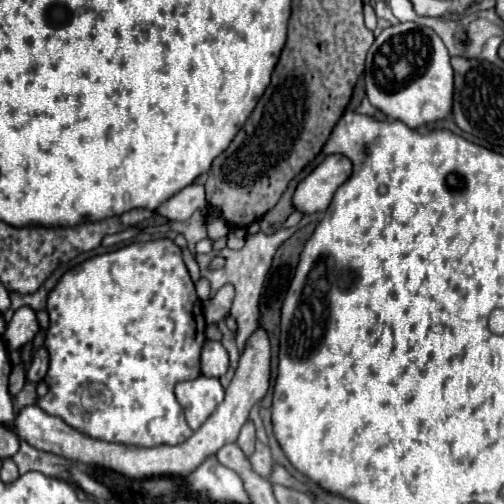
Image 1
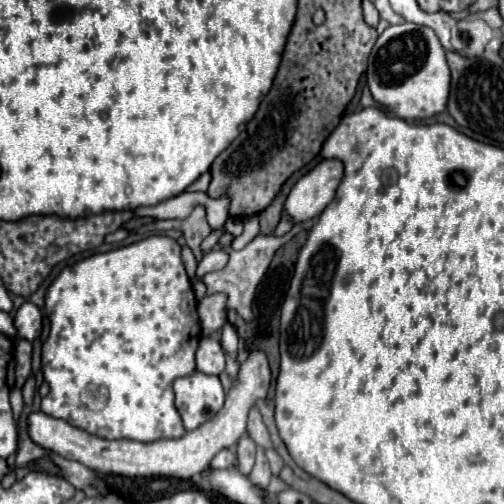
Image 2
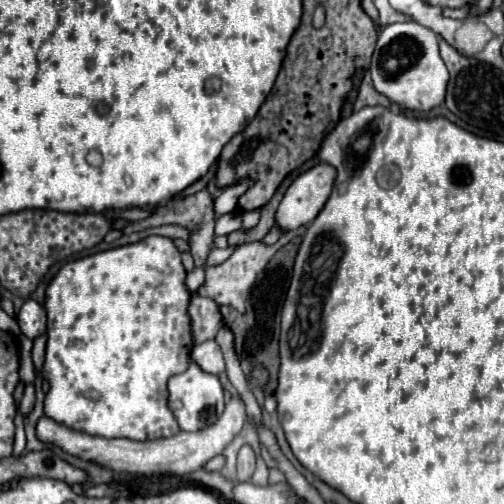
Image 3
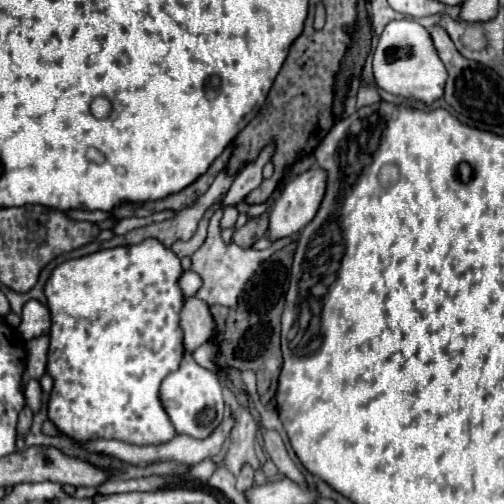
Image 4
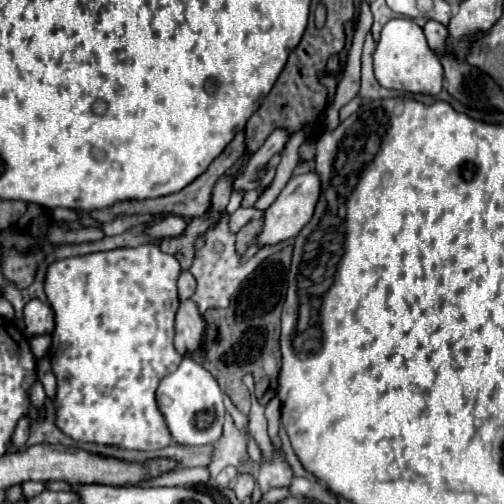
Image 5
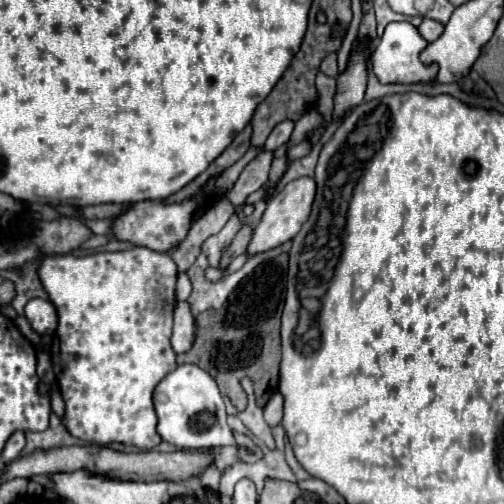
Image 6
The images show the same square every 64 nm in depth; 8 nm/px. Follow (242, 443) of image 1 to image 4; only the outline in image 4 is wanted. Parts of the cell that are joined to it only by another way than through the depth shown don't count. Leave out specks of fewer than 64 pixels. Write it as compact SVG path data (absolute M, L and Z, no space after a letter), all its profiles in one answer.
M244 464L238 478L236 478L236 488L240 492L244 492L246 488L250 488L254 484L254 468L250 464Z

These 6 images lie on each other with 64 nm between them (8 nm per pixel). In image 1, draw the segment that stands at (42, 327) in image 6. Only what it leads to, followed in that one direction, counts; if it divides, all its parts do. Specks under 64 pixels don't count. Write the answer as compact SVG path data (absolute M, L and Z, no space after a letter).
M20 308L14 312L12 320L8 322L6 326L6 332L2 334L4 342L8 344L10 350L18 350L22 348L24 344L32 342L32 338L36 336L38 332L38 320L36 320L36 314L32 308Z

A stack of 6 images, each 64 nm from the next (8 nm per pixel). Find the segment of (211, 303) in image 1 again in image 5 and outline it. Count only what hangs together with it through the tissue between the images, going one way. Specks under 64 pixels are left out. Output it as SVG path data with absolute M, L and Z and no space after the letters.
M194 300L180 302L176 312L176 350L182 356L188 356L200 348L200 340L204 336L204 316L200 314Z

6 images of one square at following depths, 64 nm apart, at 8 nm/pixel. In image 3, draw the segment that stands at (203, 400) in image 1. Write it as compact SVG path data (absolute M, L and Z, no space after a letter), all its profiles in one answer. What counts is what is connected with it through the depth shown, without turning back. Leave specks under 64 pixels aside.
M192 360L186 372L176 374L168 380L168 390L170 390L170 400L168 400L170 410L174 412L180 428L186 432L196 432L200 428L206 428L208 424L216 422L224 410L224 390L218 376L200 370L200 366Z

